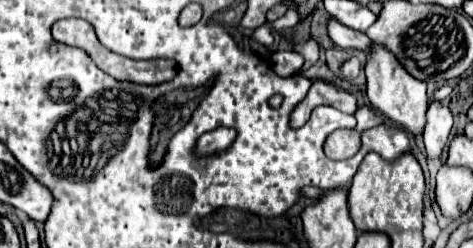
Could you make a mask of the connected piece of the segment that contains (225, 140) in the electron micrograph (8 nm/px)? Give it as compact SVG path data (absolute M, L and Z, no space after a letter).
M217 127L205 135L201 135L197 139L197 145L195 145L195 155L197 157L209 157L209 155L215 155L215 153L221 153L221 151L227 151L233 141L235 141L235 131L233 129L227 129L227 127Z

